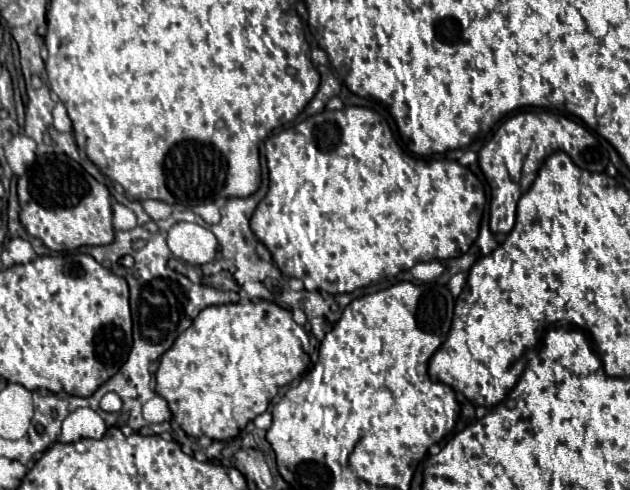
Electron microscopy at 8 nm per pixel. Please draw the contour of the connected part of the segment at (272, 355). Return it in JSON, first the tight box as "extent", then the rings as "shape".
{"extent":[156,300,314,440],"shape":[[[266,300],[208,306],[192,320],[192,326],[176,338],[172,348],[162,354],[156,372],[156,392],[168,402],[174,422],[178,422],[188,436],[230,440],[238,436],[250,420],[266,412],[270,400],[282,386],[306,371],[310,364],[309,354],[314,350],[309,337],[305,328],[292,320],[292,312]]]}

